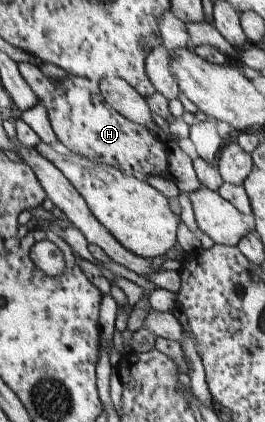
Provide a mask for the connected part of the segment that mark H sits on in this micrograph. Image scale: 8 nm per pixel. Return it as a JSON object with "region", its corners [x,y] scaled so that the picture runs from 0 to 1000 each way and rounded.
{"region":[[[132,149],[68,152],[72,171],[136,218],[147,246],[170,251],[177,270],[223,336],[298,370],[343,384],[389,386],[521,424],[562,417],[638,422],[638,379],[623,341],[585,327],[555,301],[502,289],[415,249],[385,223],[374,194],[336,185],[257,178],[238,190],[177,185]]]}

